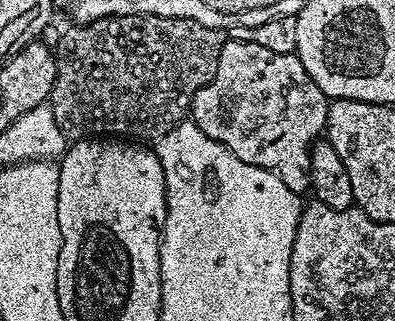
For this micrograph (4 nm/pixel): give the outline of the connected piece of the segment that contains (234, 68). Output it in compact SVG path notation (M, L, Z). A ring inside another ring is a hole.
M228 39L220 52L214 79L210 79L210 83L206 83L206 87L202 87L194 95L190 117L197 127L210 135L210 139L234 151L234 155L238 155L242 163L250 163L278 175L278 179L282 179L282 183L286 183L290 191L304 195L309 192L312 184L312 147L321 140L328 127L329 104L330 98L322 91L322 87L318 87L318 83L314 83L314 79L310 79L306 67L302 67L300 58L295 53L270 51L258 43Z

